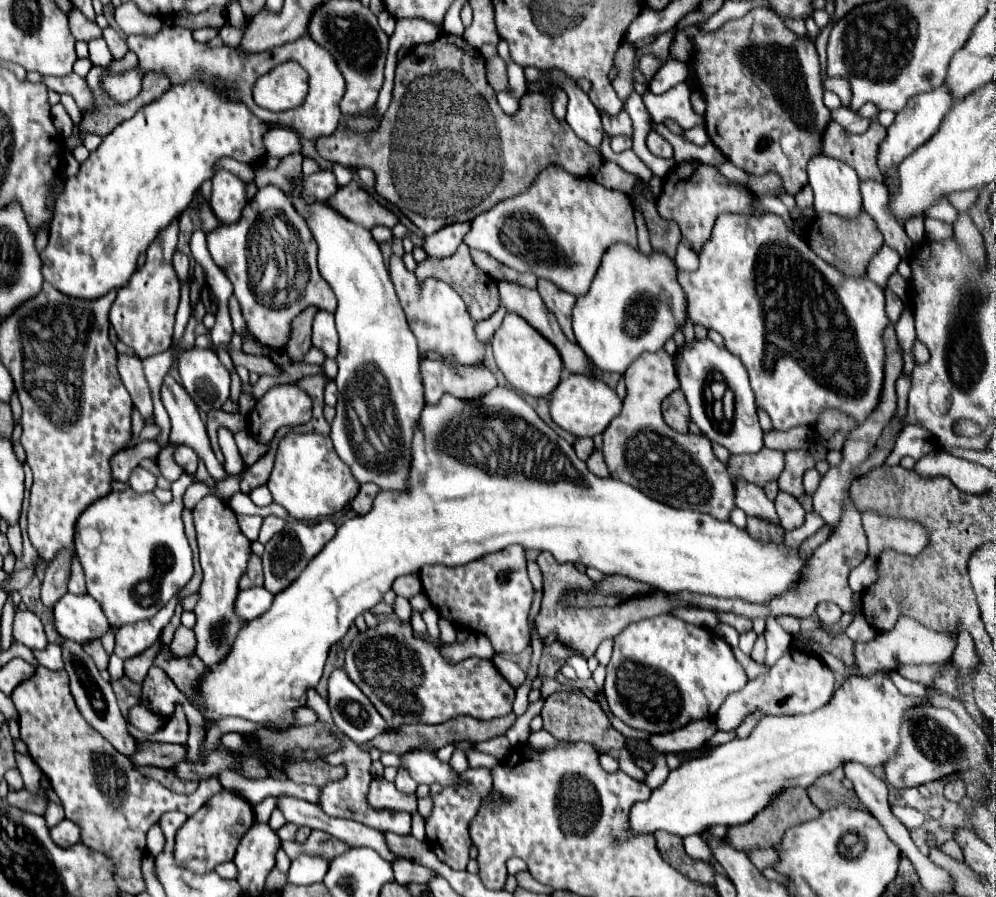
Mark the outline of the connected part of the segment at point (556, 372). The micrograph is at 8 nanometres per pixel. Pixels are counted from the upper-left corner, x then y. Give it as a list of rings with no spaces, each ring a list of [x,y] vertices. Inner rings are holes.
[[[512,312],[504,316],[500,328],[494,332],[492,350],[498,368],[502,370],[502,374],[506,376],[506,380],[516,392],[536,396],[536,398],[548,396],[560,382],[562,358],[556,352],[556,346],[552,346],[552,342],[542,338],[540,332],[536,332],[536,328],[532,328],[522,316],[516,316]]]

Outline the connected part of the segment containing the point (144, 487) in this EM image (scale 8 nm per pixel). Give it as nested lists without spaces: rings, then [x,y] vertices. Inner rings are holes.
[[[138,466],[138,468],[132,470],[132,476],[130,476],[128,484],[130,484],[132,490],[136,490],[140,494],[152,492],[156,488],[156,476],[152,472],[148,472],[148,470],[144,470],[144,468]]]

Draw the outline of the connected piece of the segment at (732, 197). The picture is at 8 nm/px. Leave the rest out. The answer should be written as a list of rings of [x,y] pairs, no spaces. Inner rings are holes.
[[[682,162],[678,164],[666,178],[662,186],[662,194],[656,202],[658,214],[666,220],[676,220],[682,236],[690,242],[690,246],[700,248],[714,226],[714,220],[722,212],[738,212],[738,214],[750,214],[750,216],[760,216],[766,214],[756,198],[756,194],[740,182],[728,180],[722,176],[714,166],[704,164],[704,162]]]

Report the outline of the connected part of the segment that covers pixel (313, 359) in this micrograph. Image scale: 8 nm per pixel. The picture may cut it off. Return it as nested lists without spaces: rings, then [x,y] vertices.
[[[312,347],[304,356],[302,361],[298,360],[296,364],[315,364],[315,365],[322,365],[326,357],[324,356],[323,352],[318,350],[317,348]]]

